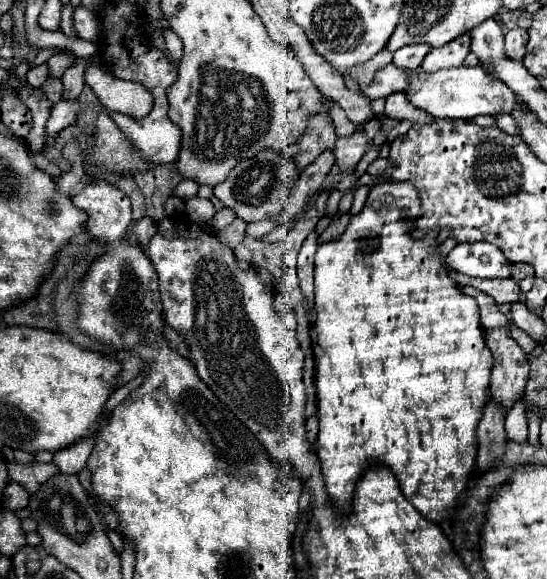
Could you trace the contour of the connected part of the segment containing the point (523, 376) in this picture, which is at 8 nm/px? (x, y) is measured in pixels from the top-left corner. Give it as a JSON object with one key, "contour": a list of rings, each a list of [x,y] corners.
{"contour":[[[509,328],[487,334],[487,346],[495,358],[491,374],[491,398],[509,412],[523,398],[529,380],[529,362],[519,344],[509,336]]]}

